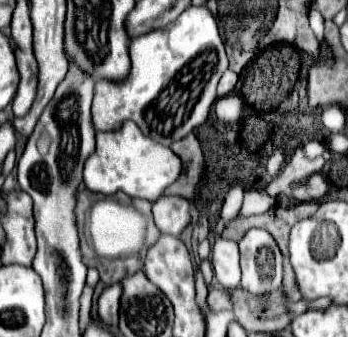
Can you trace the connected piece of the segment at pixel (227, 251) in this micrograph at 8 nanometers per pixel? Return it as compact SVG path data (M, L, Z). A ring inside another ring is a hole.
M216 238L210 252L210 262L214 276L222 288L230 290L240 284L240 264L238 264L238 244L234 240Z

